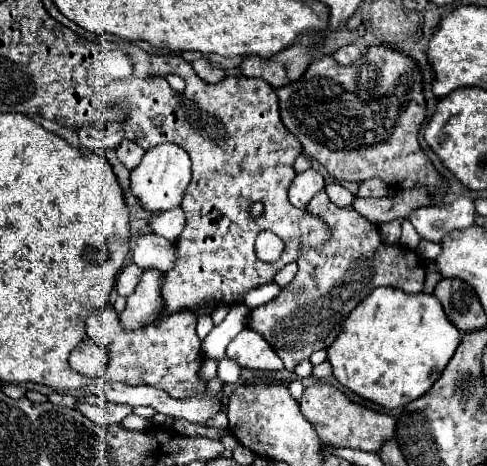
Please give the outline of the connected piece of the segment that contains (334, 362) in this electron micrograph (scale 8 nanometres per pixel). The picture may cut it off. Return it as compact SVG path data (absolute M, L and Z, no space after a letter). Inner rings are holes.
M378 287L372 291L358 307L348 315L340 337L328 347L328 361L332 365L334 377L360 395L362 399L370 399L386 409L404 407L406 403L422 397L430 385L436 383L438 375L442 375L450 355L454 355L460 343L460 331L446 317L442 303L434 295L428 293L406 293L394 287Z

